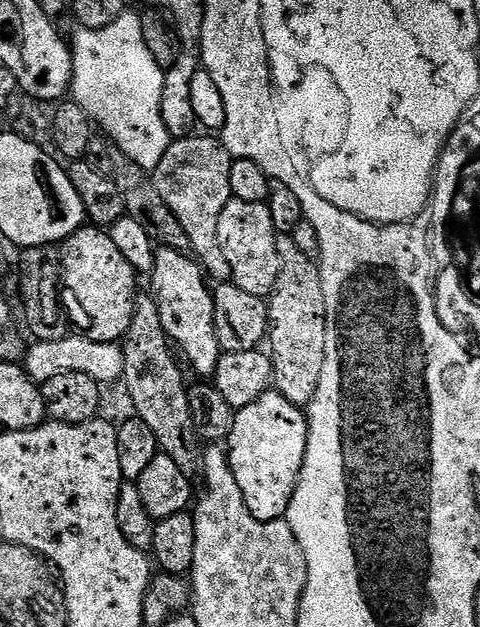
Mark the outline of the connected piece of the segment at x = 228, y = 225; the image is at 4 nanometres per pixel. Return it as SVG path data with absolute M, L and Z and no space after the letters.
M233 198L226 209L222 209L222 217L218 217L218 245L222 245L222 253L230 265L231 282L236 283L238 289L261 297L272 294L274 281L278 281L277 234L267 203Z

